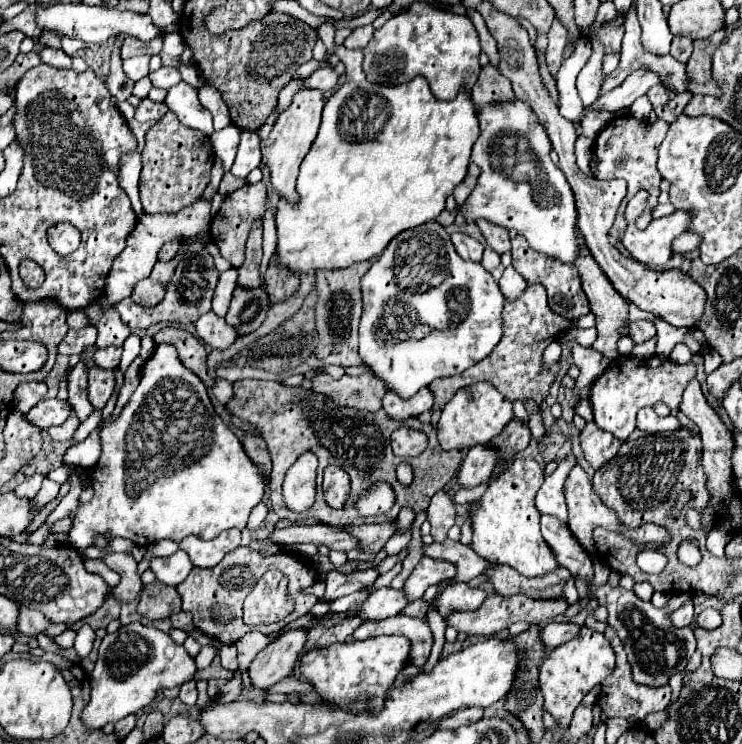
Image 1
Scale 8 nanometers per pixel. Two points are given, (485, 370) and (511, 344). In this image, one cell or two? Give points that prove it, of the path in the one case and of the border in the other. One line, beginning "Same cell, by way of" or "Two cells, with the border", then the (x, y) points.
Same cell, by way of (505, 364)

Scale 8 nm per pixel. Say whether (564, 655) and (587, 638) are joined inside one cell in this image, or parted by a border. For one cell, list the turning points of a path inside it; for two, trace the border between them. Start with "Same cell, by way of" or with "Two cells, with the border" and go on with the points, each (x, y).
Same cell, by way of (569, 659)

